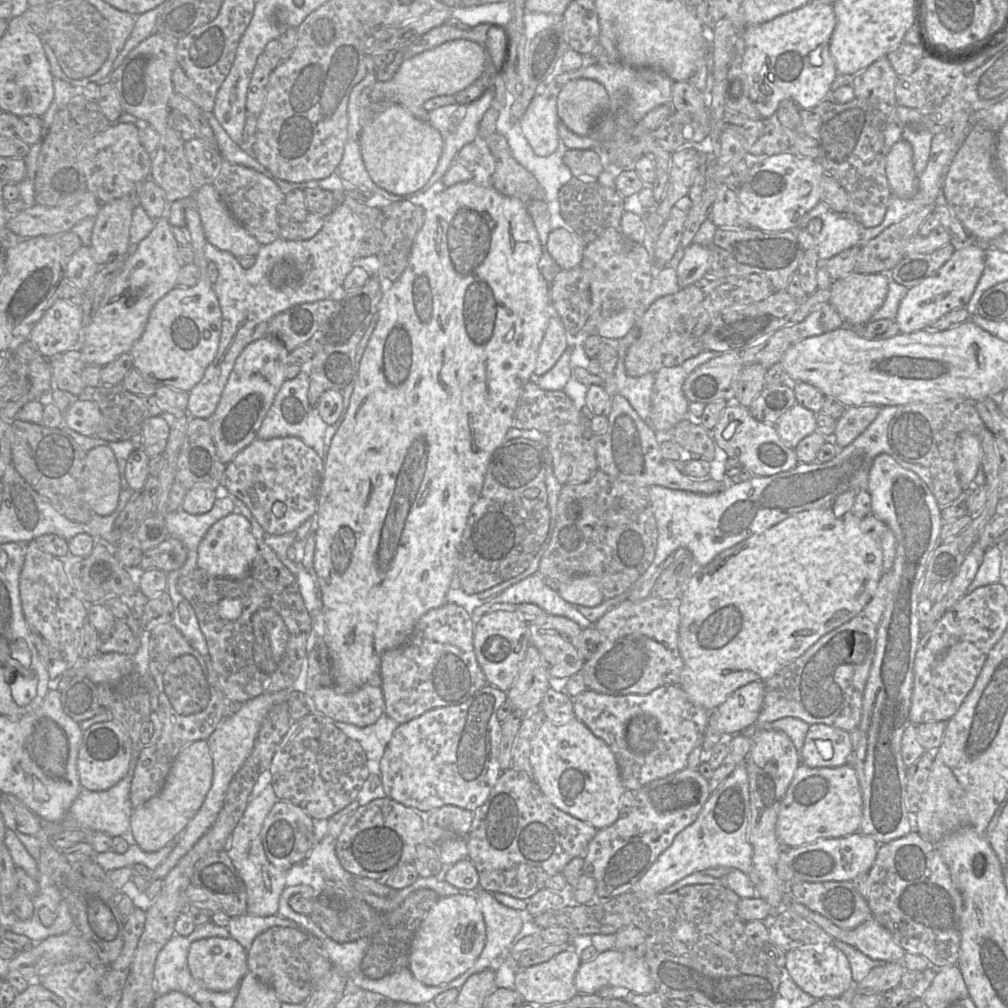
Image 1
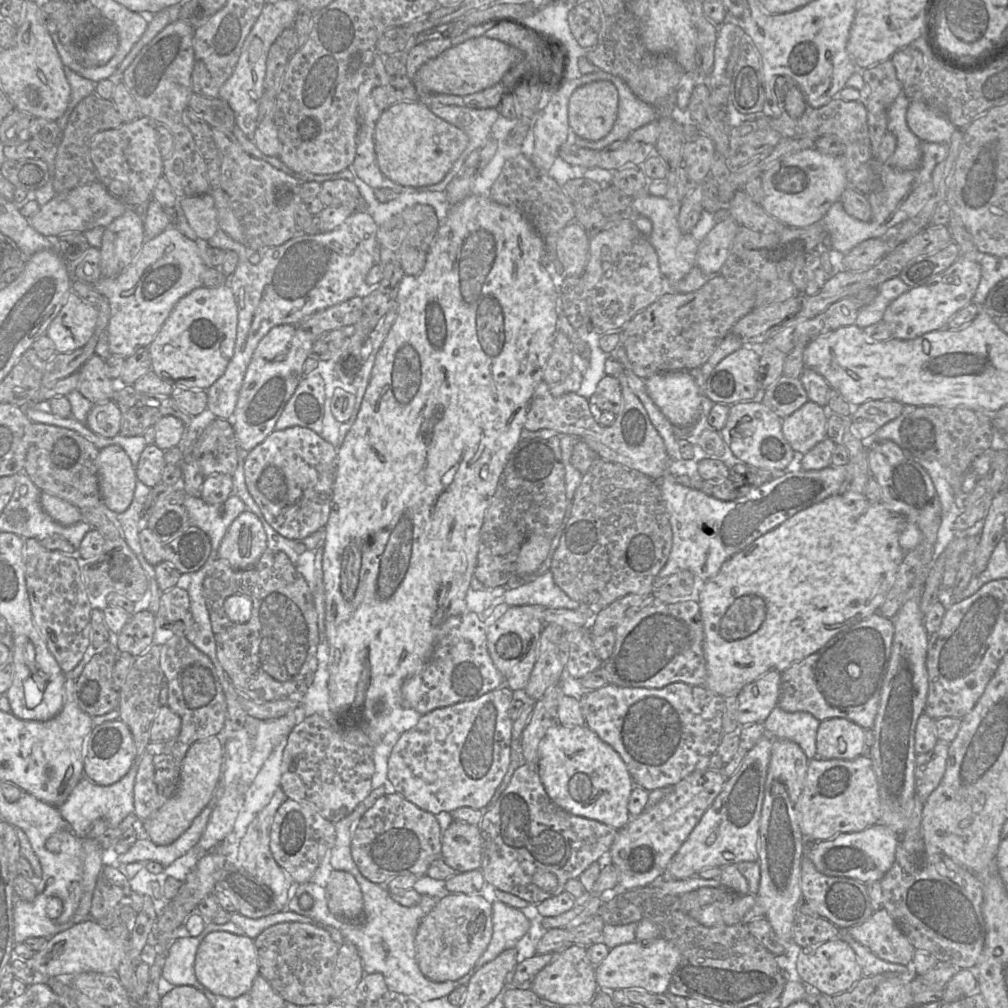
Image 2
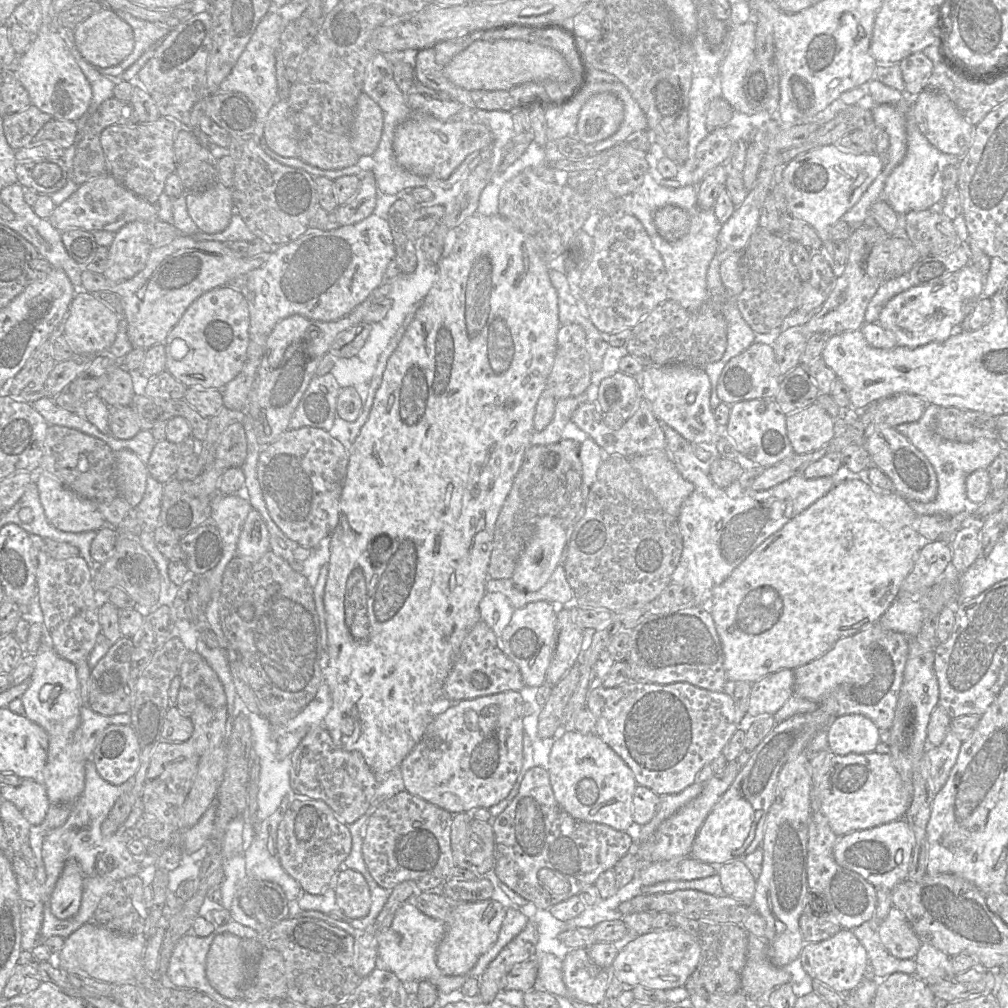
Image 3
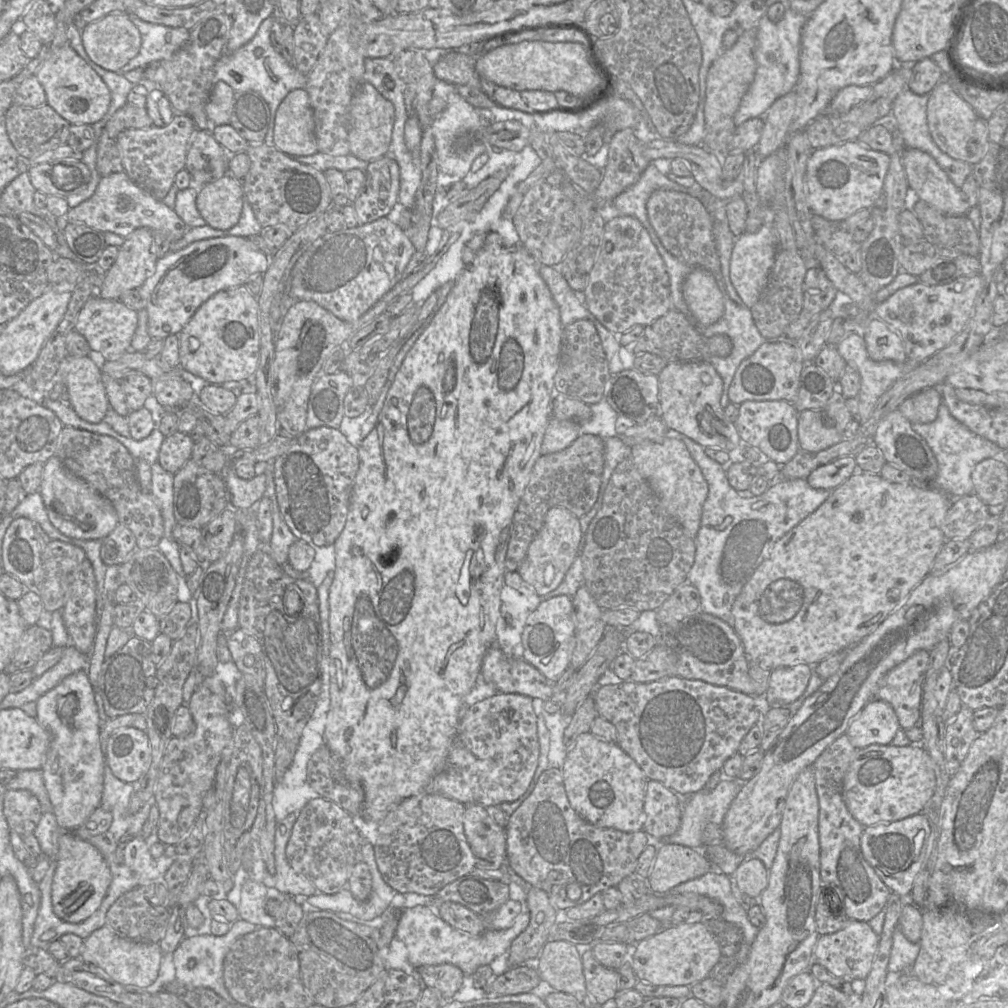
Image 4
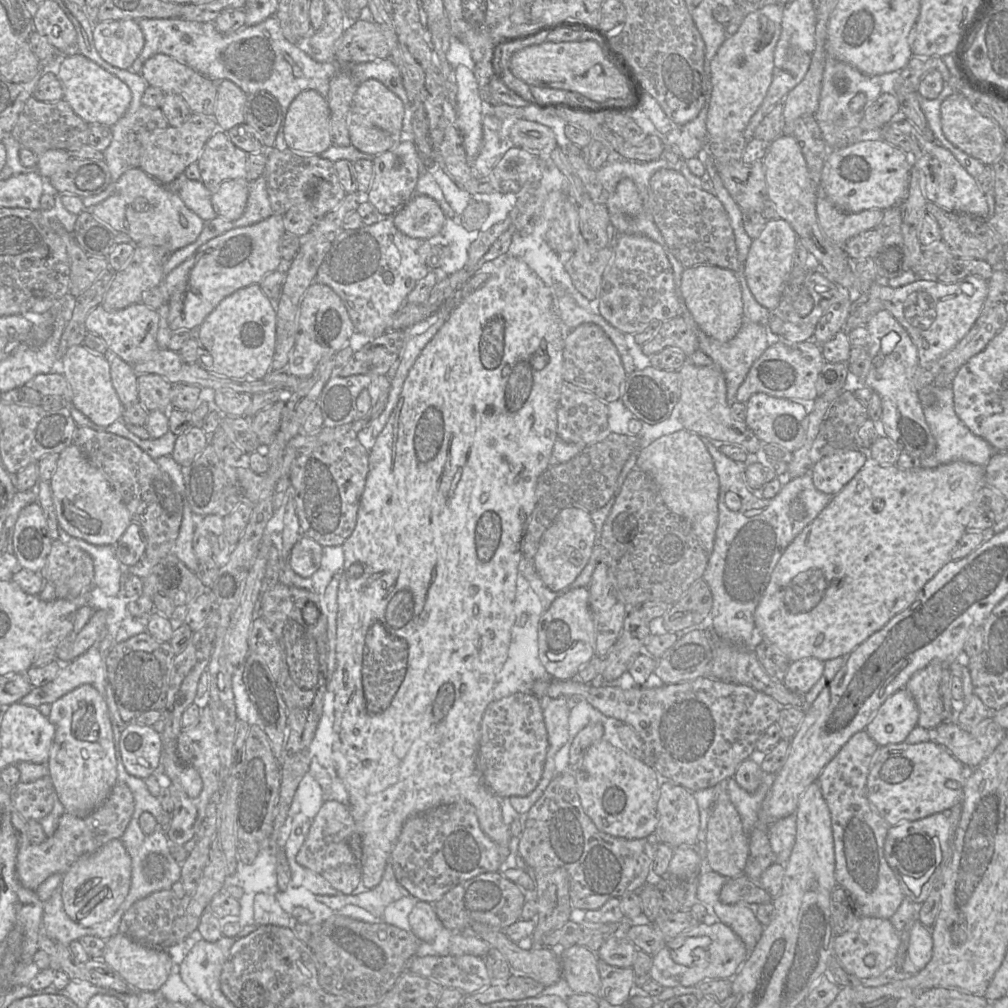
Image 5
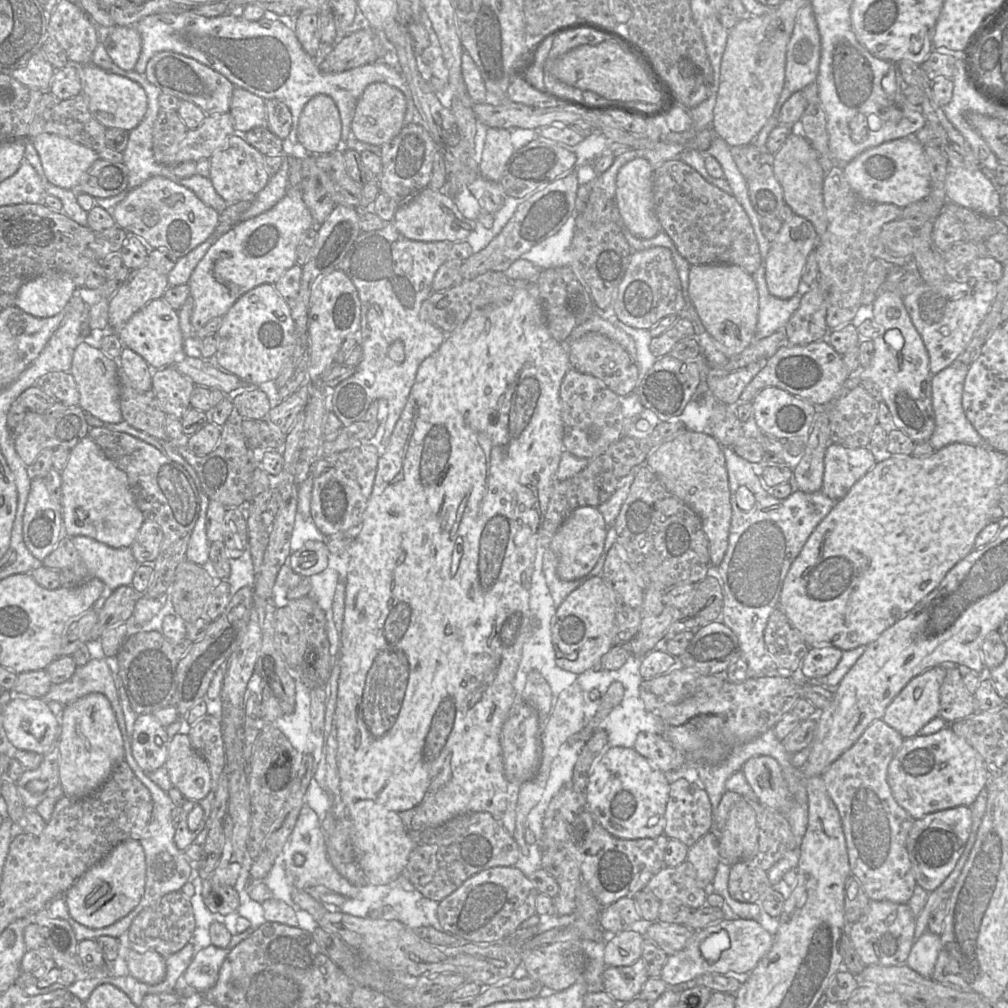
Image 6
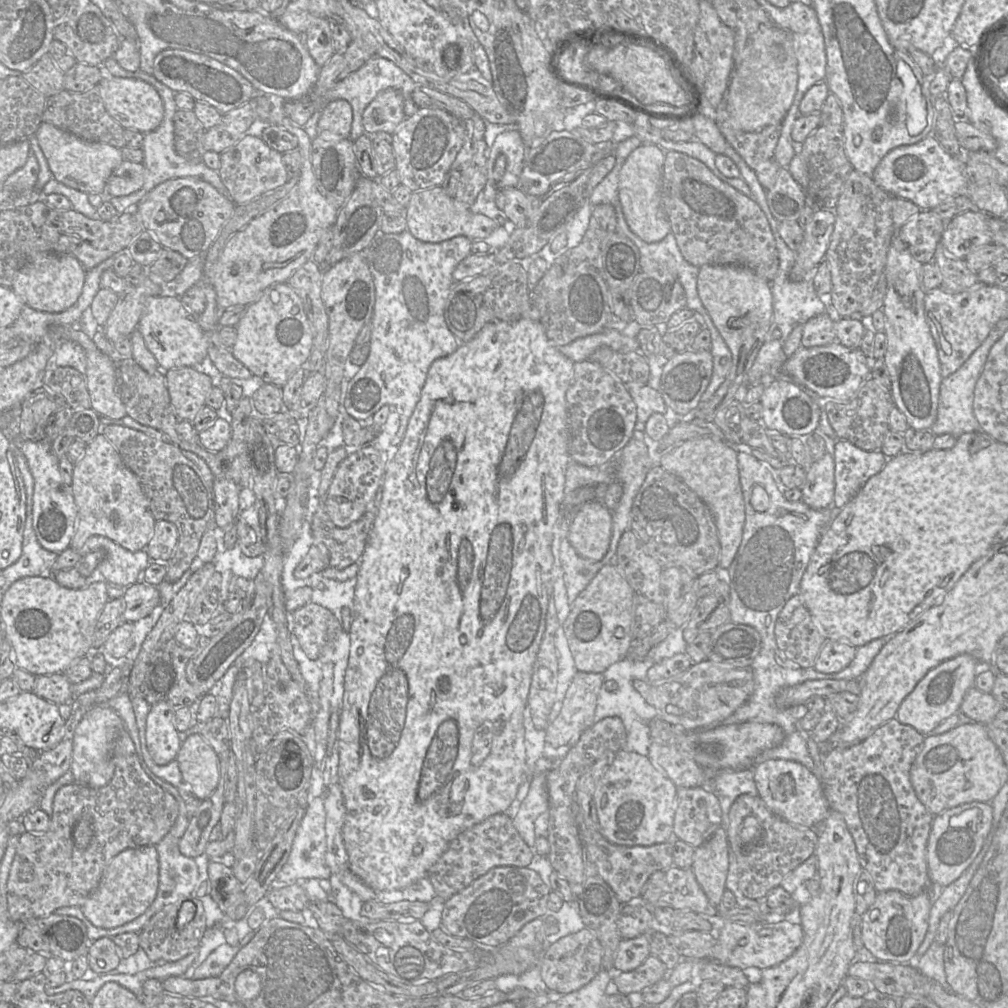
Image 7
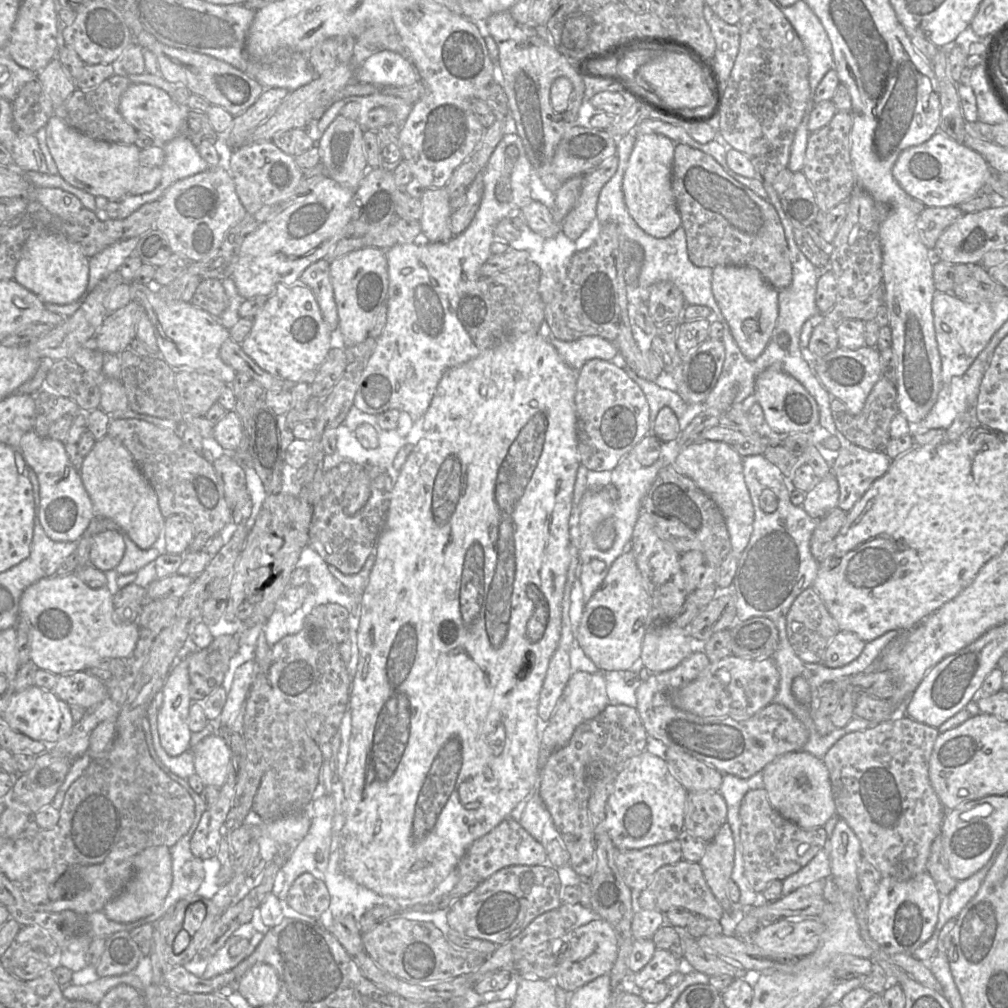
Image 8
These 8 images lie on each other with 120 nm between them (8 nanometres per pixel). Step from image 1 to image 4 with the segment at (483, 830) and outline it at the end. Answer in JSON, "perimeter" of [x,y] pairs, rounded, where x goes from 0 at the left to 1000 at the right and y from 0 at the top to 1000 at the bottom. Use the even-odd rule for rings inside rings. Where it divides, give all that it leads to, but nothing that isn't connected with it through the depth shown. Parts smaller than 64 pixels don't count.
{"perimeter":[[[545,762],[538,766],[528,787],[505,809],[501,819],[503,835],[503,856],[507,862],[527,879],[541,884],[546,896],[554,903],[573,899],[592,886],[628,867],[638,843],[645,836],[645,828],[639,823],[619,825],[609,821],[593,820],[577,812],[566,800],[560,781],[557,762]],[[548,863],[558,866],[554,874],[546,874],[543,869]],[[571,877],[576,881],[576,889],[568,894],[562,887],[562,878]]]}

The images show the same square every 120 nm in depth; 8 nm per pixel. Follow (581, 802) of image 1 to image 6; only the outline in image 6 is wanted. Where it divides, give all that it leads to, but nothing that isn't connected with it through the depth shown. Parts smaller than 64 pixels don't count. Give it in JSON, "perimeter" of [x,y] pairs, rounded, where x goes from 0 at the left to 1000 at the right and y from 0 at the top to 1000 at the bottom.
{"perimeter":[[[603,740],[589,759],[580,789],[587,808],[609,830],[649,831],[659,827],[665,779],[660,766],[629,742]]]}

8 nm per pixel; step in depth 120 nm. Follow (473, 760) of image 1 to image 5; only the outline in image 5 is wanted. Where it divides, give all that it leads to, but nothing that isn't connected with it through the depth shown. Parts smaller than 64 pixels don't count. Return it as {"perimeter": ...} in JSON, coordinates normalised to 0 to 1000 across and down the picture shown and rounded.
{"perimeter":[[[512,687],[484,698],[477,714],[473,760],[489,787],[496,792],[527,787],[537,773],[543,744],[544,728],[535,691]]]}

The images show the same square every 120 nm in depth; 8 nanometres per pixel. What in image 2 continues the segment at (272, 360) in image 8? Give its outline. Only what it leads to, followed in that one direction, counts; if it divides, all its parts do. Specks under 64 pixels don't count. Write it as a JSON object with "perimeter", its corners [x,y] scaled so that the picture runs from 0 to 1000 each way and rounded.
{"perimeter":[[[227,284],[198,285],[174,303],[152,339],[147,343],[151,368],[172,384],[209,384],[223,369],[235,332],[236,305]]]}

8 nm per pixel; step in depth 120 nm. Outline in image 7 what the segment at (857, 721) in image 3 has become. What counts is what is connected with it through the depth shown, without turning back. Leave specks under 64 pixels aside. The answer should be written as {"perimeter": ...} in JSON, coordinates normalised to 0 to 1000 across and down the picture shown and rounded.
{"perimeter":[[[953,649],[935,657],[910,678],[892,700],[888,712],[893,717],[902,719],[920,730],[938,713],[952,706],[957,688],[967,682],[971,664],[972,658],[961,649]]]}

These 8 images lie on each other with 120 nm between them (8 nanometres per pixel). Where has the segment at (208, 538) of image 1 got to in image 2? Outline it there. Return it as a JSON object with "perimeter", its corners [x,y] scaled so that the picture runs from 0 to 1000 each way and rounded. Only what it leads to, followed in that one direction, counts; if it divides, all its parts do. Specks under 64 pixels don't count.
{"perimeter":[[[248,506],[240,508],[228,521],[216,546],[216,553],[226,557],[233,563],[252,562],[265,545],[265,532],[256,513]]]}

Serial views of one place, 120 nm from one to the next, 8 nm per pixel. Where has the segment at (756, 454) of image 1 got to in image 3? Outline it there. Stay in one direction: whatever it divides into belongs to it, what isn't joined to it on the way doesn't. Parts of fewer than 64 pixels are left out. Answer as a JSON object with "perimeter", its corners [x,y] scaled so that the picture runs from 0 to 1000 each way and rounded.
{"perimeter":[[[768,395],[733,398],[725,402],[721,434],[736,451],[759,464],[764,463],[789,450],[781,432],[780,415]]]}

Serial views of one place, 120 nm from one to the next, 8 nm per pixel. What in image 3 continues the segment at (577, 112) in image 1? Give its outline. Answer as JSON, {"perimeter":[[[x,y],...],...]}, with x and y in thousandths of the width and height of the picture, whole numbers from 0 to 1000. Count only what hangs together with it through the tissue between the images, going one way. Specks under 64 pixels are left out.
{"perimeter":[[[608,93],[586,96],[576,107],[572,120],[572,137],[586,145],[608,134],[619,117],[617,100]]]}

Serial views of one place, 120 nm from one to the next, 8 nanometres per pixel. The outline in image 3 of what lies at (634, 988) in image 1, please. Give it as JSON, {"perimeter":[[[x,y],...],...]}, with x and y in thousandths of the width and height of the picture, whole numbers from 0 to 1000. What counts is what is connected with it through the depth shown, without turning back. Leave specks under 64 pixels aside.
{"perimeter":[[[675,921],[645,924],[615,938],[605,961],[608,970],[620,977],[664,982],[678,979],[690,961],[695,948],[692,934]]]}

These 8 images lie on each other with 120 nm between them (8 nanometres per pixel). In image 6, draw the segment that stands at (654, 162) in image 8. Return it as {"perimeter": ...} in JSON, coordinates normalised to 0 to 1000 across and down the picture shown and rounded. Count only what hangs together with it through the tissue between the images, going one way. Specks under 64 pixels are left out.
{"perimeter":[[[632,156],[619,163],[611,176],[611,203],[622,227],[635,237],[646,237],[658,228],[649,206],[648,173],[645,162],[640,157]]]}

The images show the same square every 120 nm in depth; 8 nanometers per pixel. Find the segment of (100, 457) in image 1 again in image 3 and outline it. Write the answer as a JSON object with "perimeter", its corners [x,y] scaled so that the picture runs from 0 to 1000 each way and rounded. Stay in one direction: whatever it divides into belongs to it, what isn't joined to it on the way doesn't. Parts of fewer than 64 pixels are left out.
{"perimeter":[[[131,447],[114,448],[116,483],[122,494],[135,503],[141,496],[147,474],[146,461]]]}

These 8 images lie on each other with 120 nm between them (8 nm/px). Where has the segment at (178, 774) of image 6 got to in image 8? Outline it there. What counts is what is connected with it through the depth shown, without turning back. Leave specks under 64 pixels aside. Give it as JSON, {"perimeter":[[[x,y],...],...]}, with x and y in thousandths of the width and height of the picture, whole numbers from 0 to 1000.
{"perimeter":[[[219,729],[202,732],[188,744],[192,750],[193,768],[204,780],[219,782],[225,774],[230,759],[231,749],[225,735]]]}

